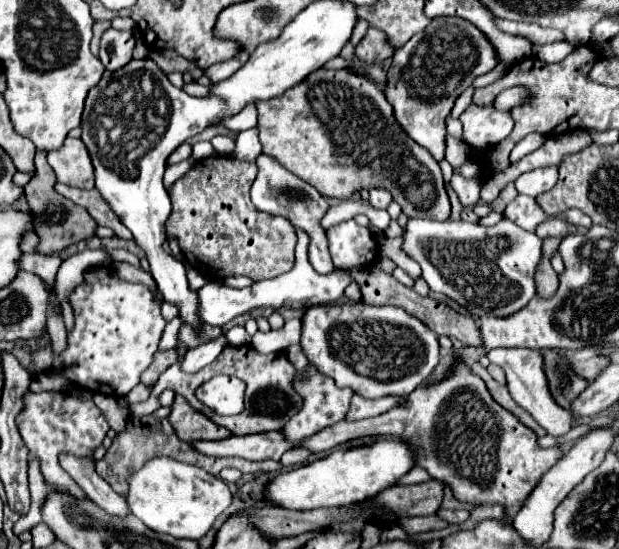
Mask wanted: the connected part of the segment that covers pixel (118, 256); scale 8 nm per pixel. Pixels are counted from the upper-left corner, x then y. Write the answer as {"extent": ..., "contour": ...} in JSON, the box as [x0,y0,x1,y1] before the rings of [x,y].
{"extent":[109,250,141,268],"contour":[[[109,250],[109,254],[113,256],[113,260],[115,262],[129,262],[129,264],[133,264],[135,268],[141,268],[139,258],[135,258],[131,252],[127,252],[127,250]]]}

